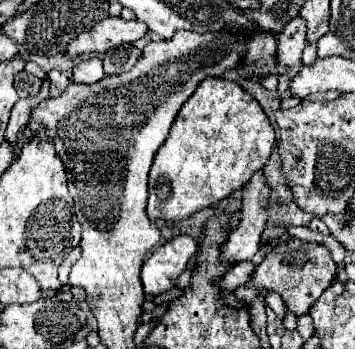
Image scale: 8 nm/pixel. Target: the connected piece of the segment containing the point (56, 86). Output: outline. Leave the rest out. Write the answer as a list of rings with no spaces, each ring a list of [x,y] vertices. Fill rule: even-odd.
[[[49,71],[49,83],[51,83],[51,97],[59,97],[67,85],[69,85],[69,79],[71,79],[71,73],[69,71]]]

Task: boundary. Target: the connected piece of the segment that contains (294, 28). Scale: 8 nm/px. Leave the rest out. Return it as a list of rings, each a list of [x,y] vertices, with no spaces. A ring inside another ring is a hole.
[[[297,15],[291,19],[285,29],[279,33],[279,53],[281,63],[287,67],[293,67],[301,61],[301,53],[305,47],[305,21]]]

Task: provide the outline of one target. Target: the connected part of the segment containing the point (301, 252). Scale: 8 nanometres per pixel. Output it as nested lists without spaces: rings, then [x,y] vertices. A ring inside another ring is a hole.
[[[287,239],[285,243],[279,243],[255,269],[255,277],[247,281],[245,287],[239,287],[235,293],[239,297],[239,301],[243,303],[253,303],[257,287],[265,287],[269,291],[275,291],[283,297],[285,305],[289,307],[291,313],[295,313],[297,317],[309,313],[309,309],[313,307],[313,303],[321,297],[321,293],[329,287],[329,283],[333,283],[337,275],[337,265],[327,249],[327,245],[321,243],[313,243],[313,241],[303,241],[303,239]]]

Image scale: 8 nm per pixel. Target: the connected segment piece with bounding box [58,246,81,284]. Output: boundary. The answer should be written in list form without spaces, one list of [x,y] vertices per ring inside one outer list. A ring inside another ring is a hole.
[[[76,247],[73,249],[63,263],[59,266],[58,269],[58,278],[63,284],[68,284],[68,278],[71,271],[72,266],[81,256],[80,247]]]

